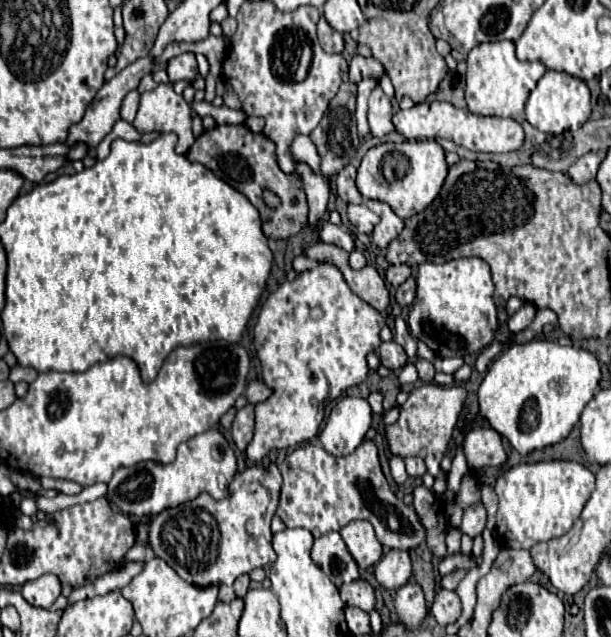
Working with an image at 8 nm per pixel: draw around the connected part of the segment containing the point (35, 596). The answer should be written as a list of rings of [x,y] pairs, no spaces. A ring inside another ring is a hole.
[[[45,575],[45,577],[39,577],[35,581],[27,581],[23,585],[21,593],[23,593],[27,603],[31,603],[35,607],[49,609],[51,603],[61,595],[61,583],[53,575]]]

